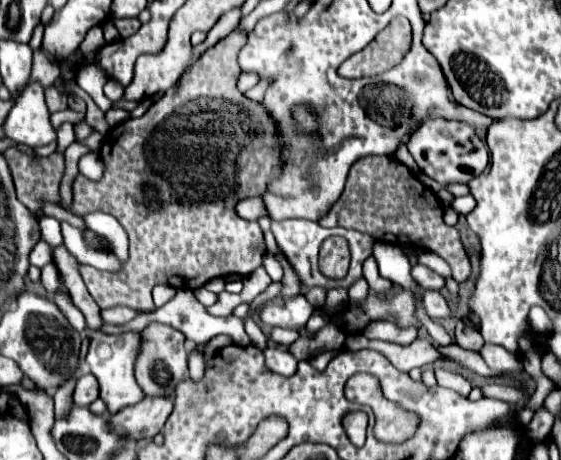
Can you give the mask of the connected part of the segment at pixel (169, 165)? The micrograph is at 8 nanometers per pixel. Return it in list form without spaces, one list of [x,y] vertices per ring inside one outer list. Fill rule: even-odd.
[[[235,29],[223,41],[217,41],[191,69],[181,77],[181,81],[171,87],[161,99],[157,99],[143,117],[127,119],[117,127],[109,129],[101,143],[101,157],[105,161],[105,175],[101,181],[89,181],[77,175],[73,181],[73,202],[67,208],[73,215],[87,215],[93,211],[103,211],[113,215],[129,237],[129,261],[119,273],[119,283],[113,283],[113,273],[99,271],[83,265],[81,277],[101,309],[111,309],[117,305],[133,309],[151,309],[151,289],[157,283],[171,285],[175,289],[199,289],[215,277],[229,275],[249,275],[253,273],[265,255],[265,241],[259,223],[249,223],[235,213],[235,205],[247,197],[263,195],[267,183],[281,173],[281,137],[277,133],[275,121],[263,103],[247,99],[237,89],[237,79],[241,75],[237,53],[247,43],[247,31]],[[227,133],[227,139],[219,141]],[[223,149],[223,159],[215,153]],[[155,187],[159,209],[145,205],[145,189]]]

